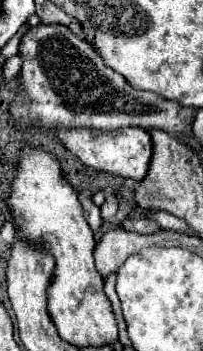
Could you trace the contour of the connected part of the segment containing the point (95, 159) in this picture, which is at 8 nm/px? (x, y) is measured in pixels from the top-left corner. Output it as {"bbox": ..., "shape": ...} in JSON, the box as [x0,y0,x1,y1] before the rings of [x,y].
{"bbox":[56,127,152,179],"shape":[[[128,127],[116,131],[96,131],[96,129],[64,129],[56,133],[60,141],[70,149],[84,165],[104,171],[110,175],[120,175],[126,179],[144,179],[148,171],[148,163],[152,157],[152,137],[146,129]]]}

